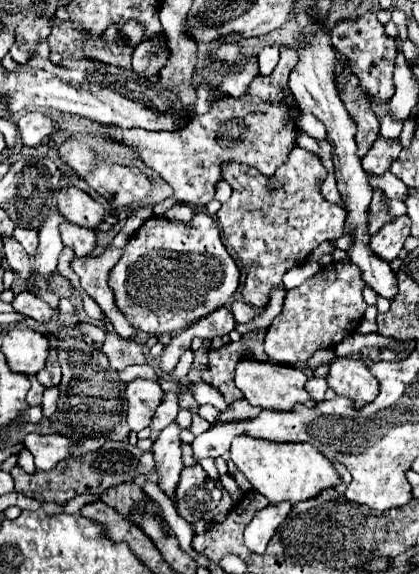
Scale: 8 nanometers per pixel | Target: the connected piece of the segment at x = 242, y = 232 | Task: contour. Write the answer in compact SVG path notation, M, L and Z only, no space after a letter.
M293 147L287 163L283 163L275 177L271 177L279 187L275 191L267 189L267 177L257 169L229 163L225 169L225 181L233 187L231 199L217 211L217 223L225 241L237 253L239 261L247 269L245 287L241 291L249 305L265 307L269 301L269 291L273 285L281 283L281 277L291 267L307 261L309 253L327 239L339 239L345 223L345 209L325 201L319 187L327 175L319 157Z

